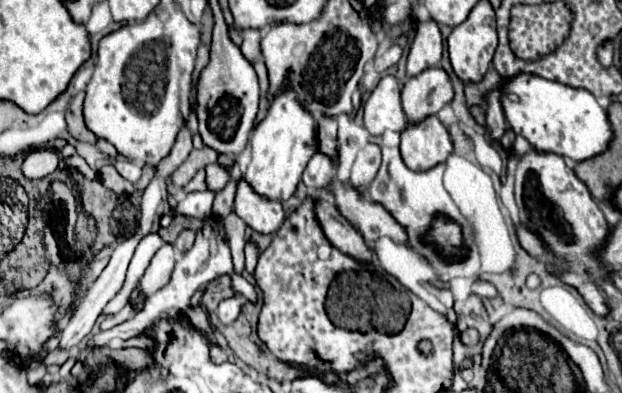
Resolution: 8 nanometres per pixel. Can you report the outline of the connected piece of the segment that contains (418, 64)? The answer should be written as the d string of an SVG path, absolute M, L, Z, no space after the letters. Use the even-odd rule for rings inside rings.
M434 20L420 22L408 52L408 76L416 76L426 68L438 66L442 58L442 34Z

